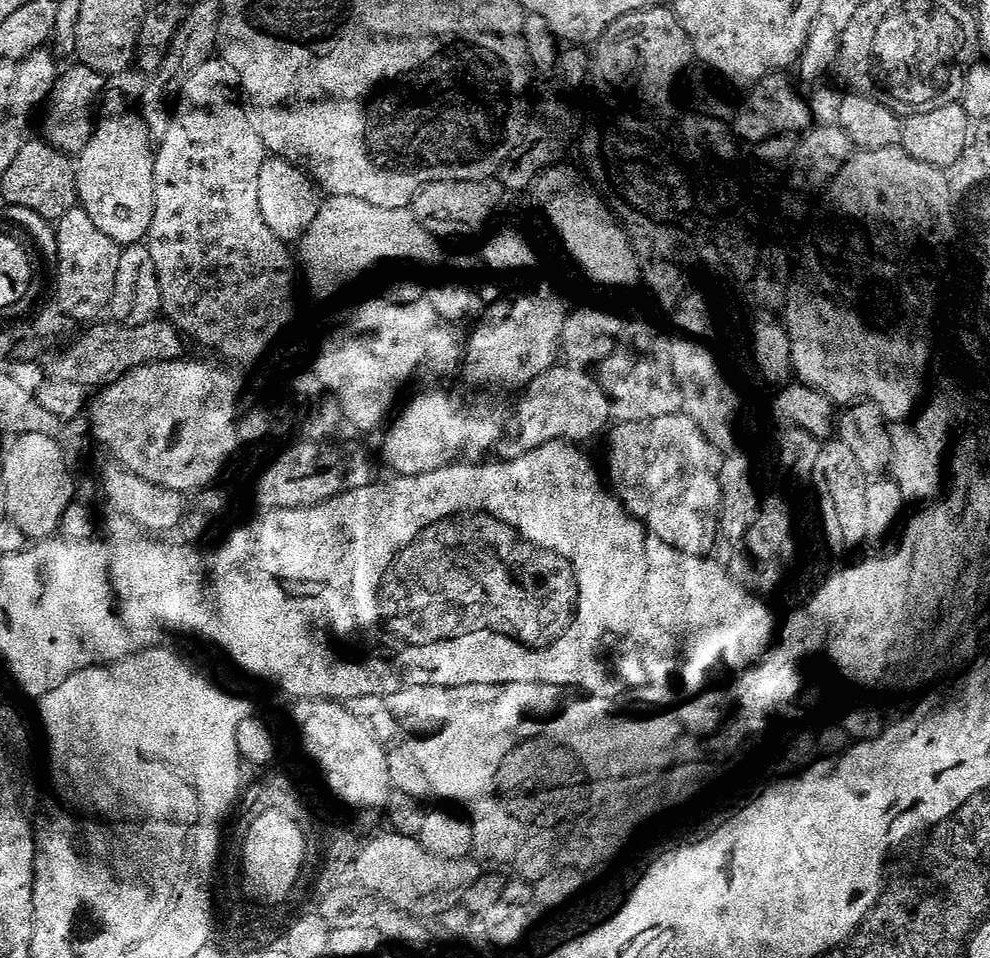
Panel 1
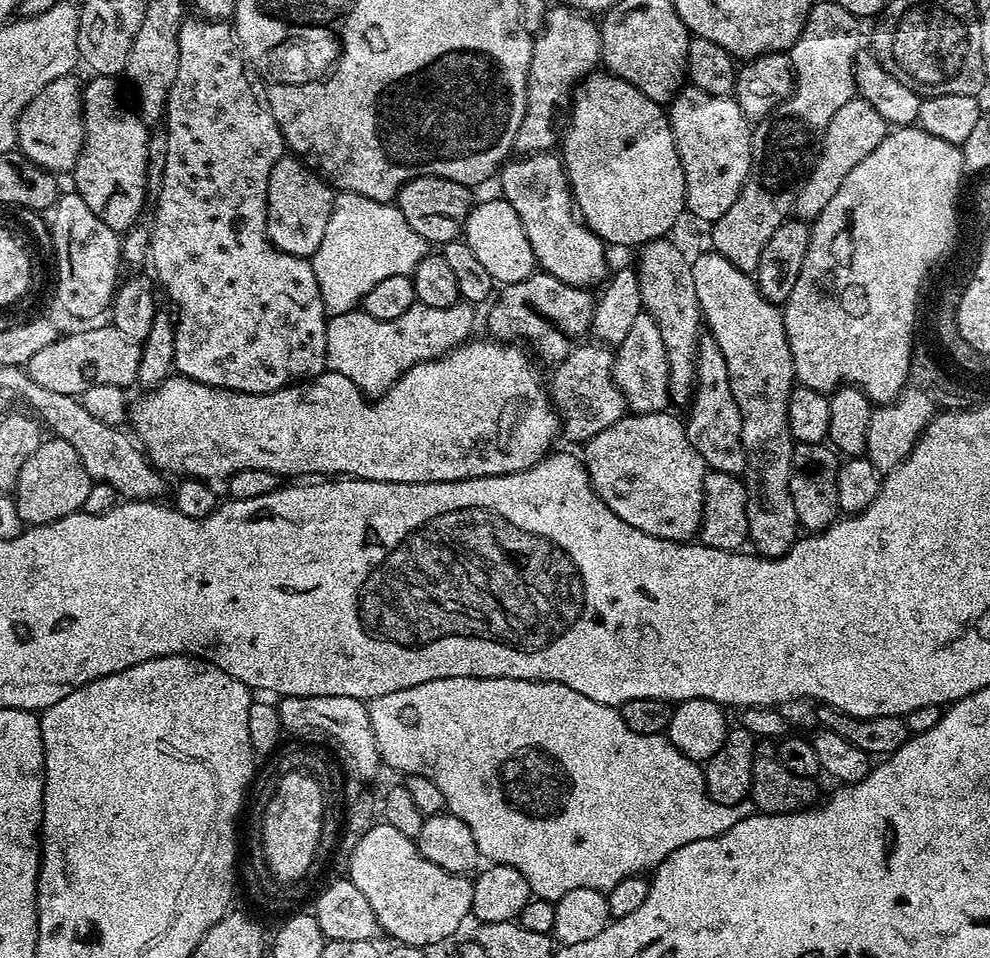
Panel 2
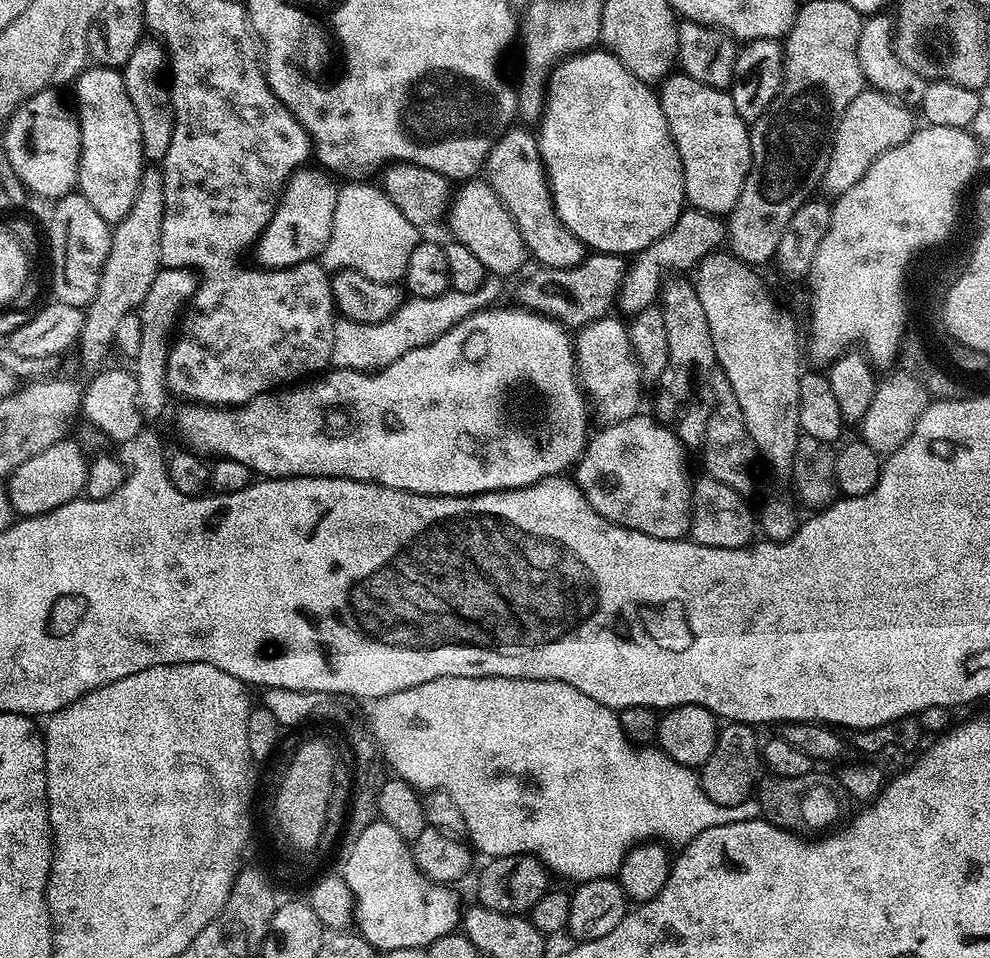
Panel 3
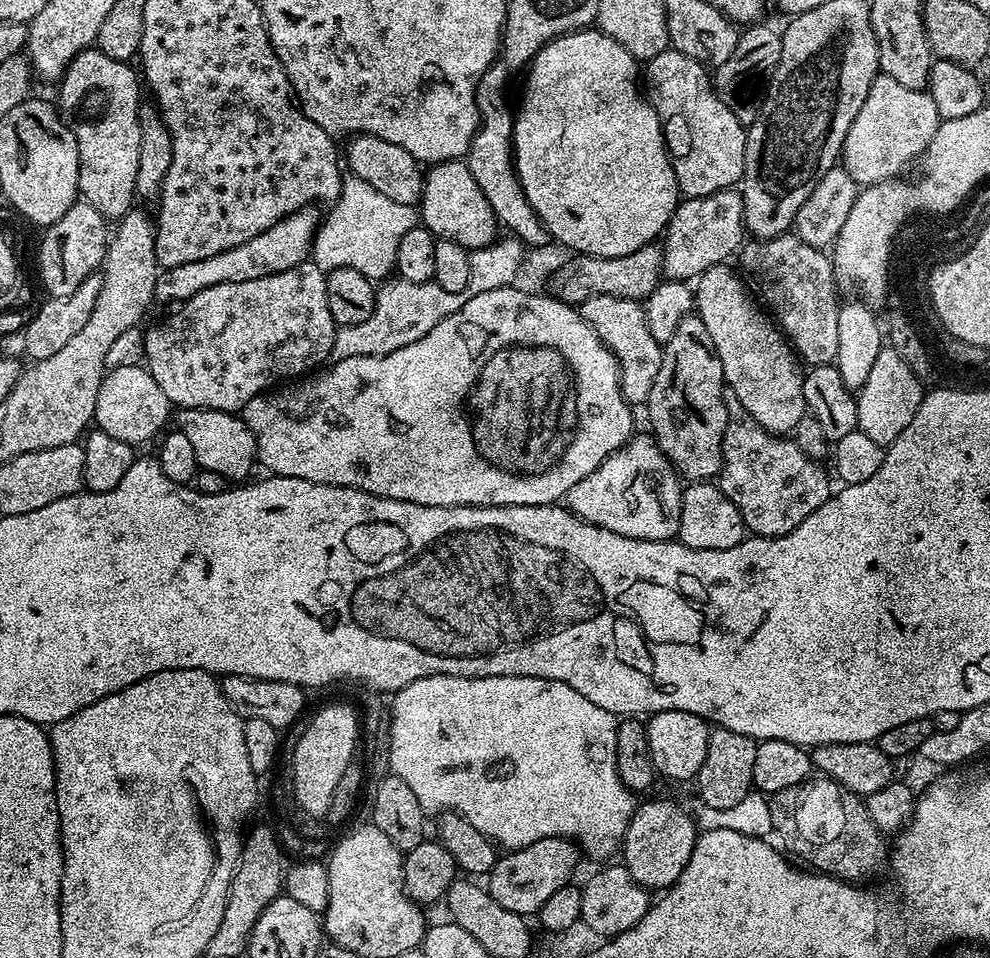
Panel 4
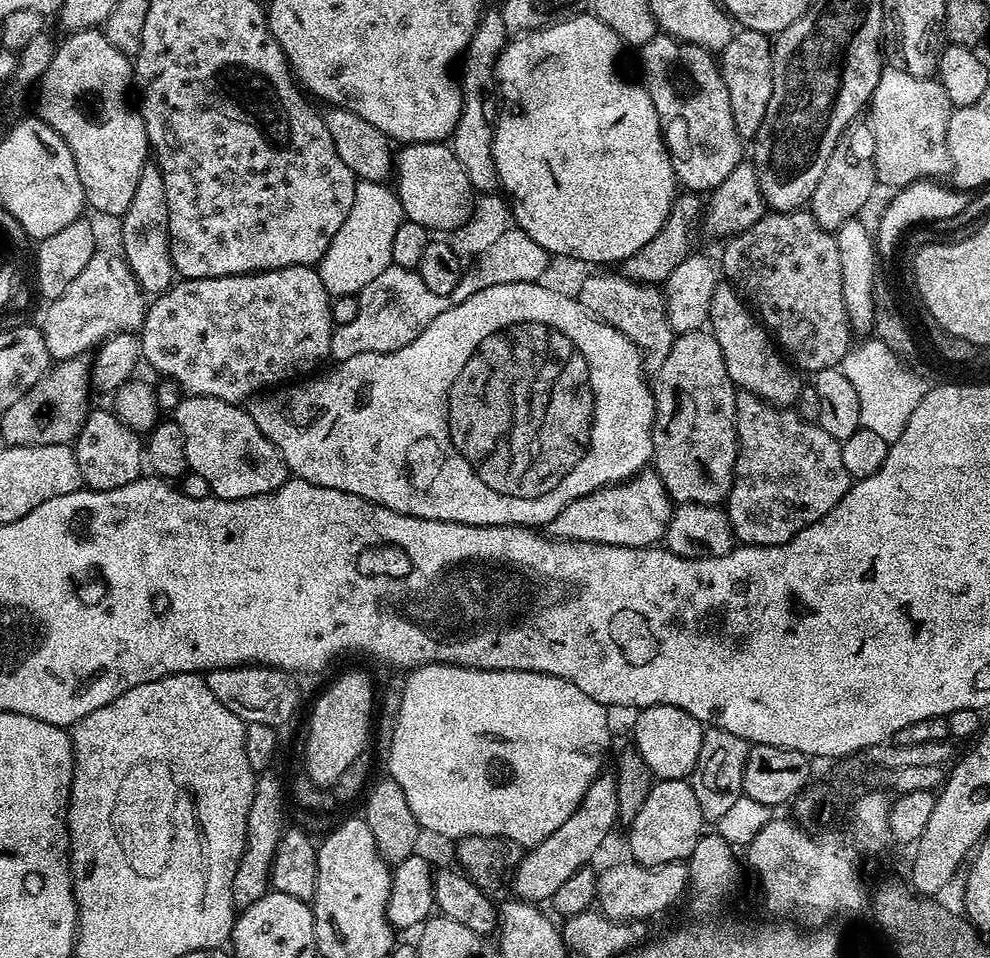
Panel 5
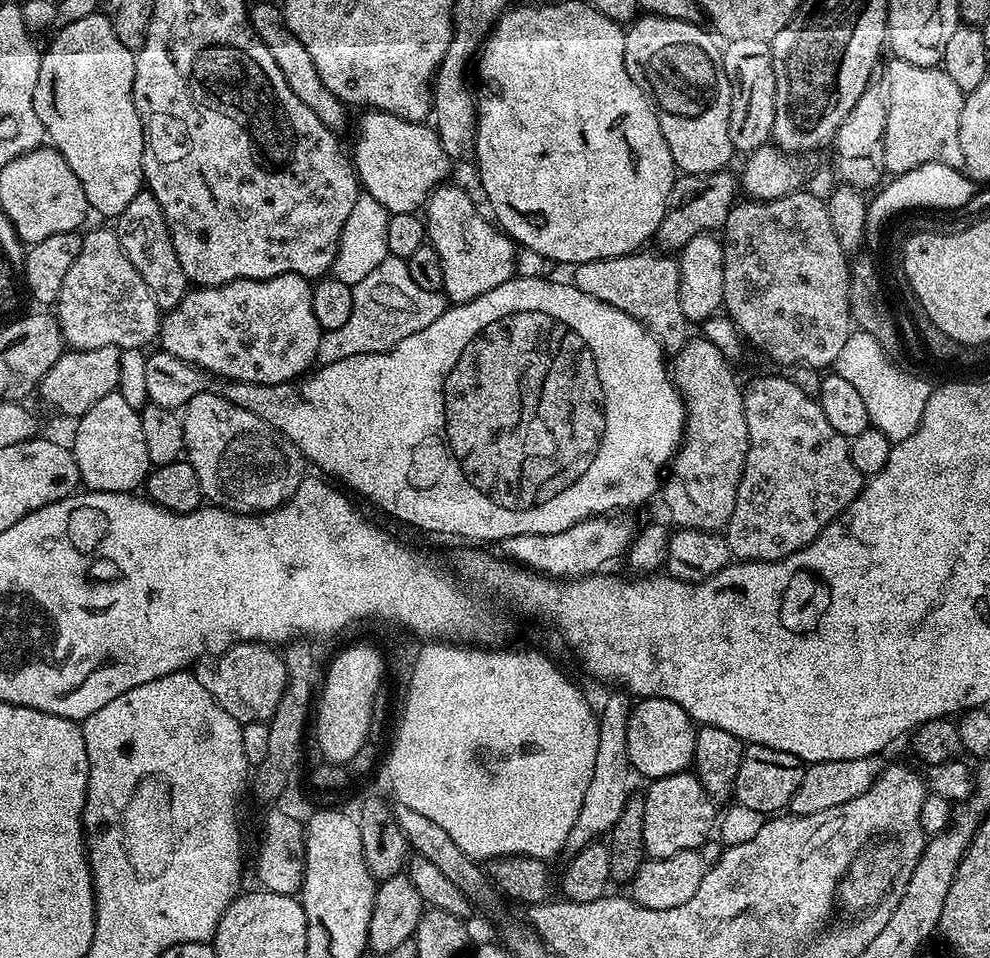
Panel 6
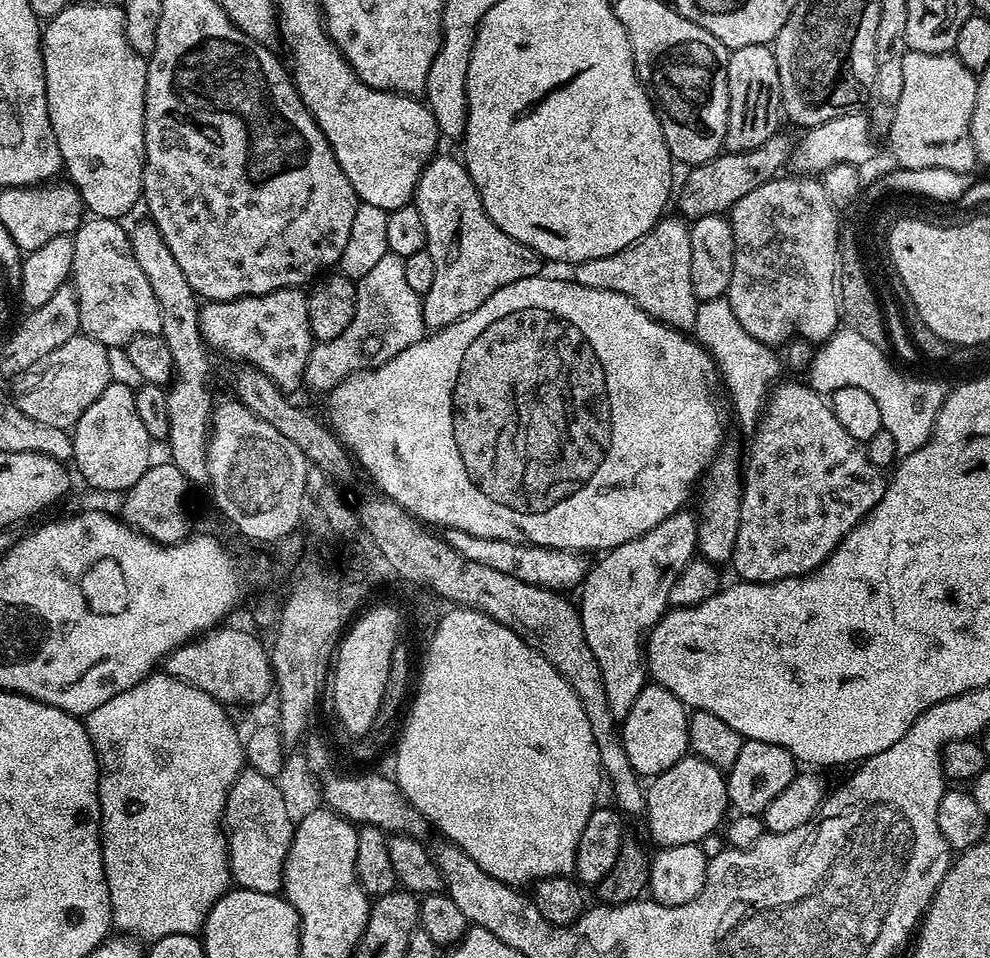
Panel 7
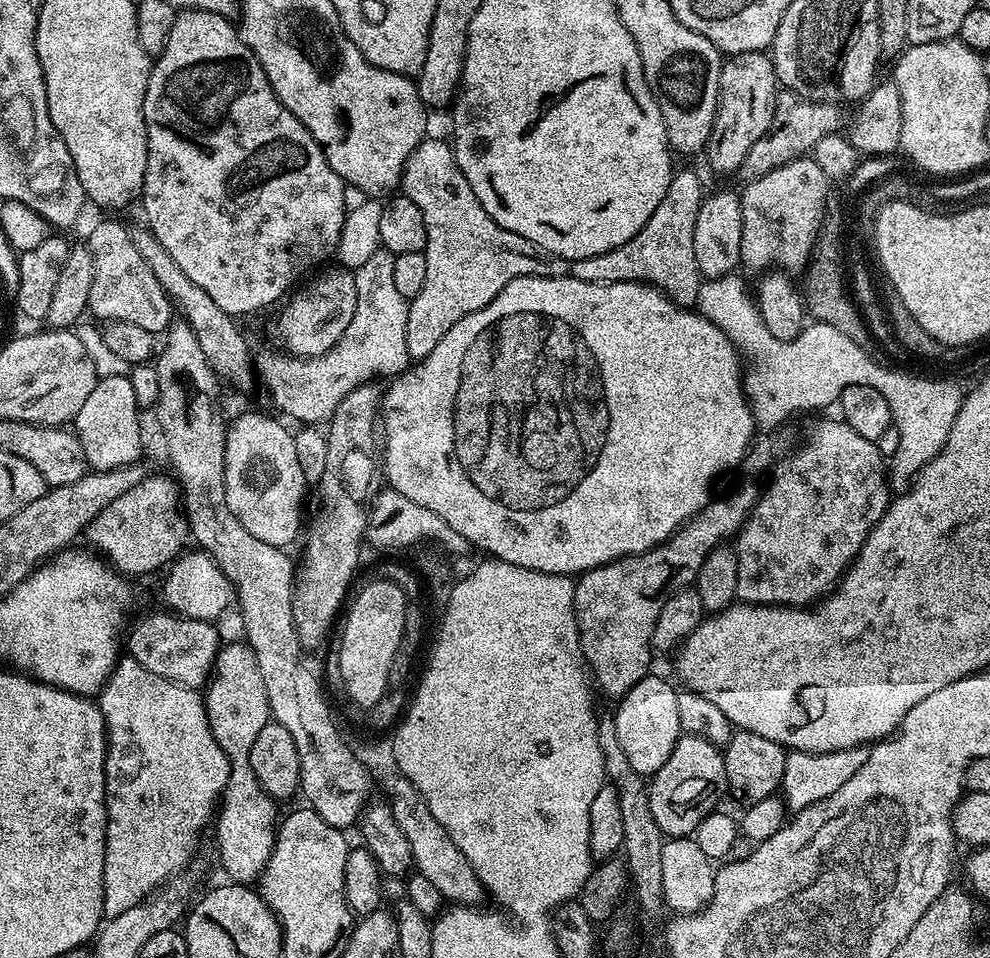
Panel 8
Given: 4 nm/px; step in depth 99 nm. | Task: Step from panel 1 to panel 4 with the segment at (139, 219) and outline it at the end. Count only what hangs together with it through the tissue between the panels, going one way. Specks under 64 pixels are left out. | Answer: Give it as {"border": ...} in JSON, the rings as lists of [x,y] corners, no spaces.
{"border":[[[93,46],[79,52],[58,81],[59,107],[65,113],[89,112],[96,116],[74,128],[80,159],[80,196],[94,206],[98,214],[112,222],[119,221],[121,216],[127,214],[137,199],[142,80],[132,66],[131,63],[102,54],[99,48]]]}

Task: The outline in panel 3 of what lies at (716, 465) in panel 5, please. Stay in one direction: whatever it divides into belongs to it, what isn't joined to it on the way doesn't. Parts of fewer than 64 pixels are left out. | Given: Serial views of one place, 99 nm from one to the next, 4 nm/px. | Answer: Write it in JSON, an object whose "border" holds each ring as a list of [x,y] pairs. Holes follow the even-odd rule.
{"border":[[[688,278],[665,279],[658,295],[662,322],[666,322],[668,361],[658,381],[655,419],[673,432],[685,449],[703,445],[708,415],[712,413],[710,377],[716,364],[710,326],[706,326],[706,310],[698,302],[696,285]],[[676,279],[676,280],[672,280]]]}

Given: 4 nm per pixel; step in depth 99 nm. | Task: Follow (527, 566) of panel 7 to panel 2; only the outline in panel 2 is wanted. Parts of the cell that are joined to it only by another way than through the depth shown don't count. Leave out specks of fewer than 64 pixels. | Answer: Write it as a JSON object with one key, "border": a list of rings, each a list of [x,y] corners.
{"border":[[[665,410],[662,412],[642,412],[624,415],[618,422],[614,422],[614,426],[602,430],[602,434],[587,440],[583,445],[582,463],[588,469],[588,477],[592,480],[593,490],[600,495],[602,502],[606,502],[606,506],[610,506],[610,510],[614,510],[614,514],[618,514],[618,518],[622,518],[622,522],[630,522],[630,526],[663,540],[688,542],[699,533],[700,521],[704,518],[704,474],[706,465],[704,459],[698,454],[698,450],[694,450],[694,446],[690,442],[685,421],[681,417],[679,420],[678,417],[671,416],[670,413],[671,411]]]}

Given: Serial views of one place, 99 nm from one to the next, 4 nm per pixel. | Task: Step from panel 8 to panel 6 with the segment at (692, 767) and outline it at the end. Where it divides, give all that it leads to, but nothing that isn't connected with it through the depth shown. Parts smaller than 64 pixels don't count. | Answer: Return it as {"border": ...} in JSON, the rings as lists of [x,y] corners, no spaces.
{"border":[[[691,771],[679,772],[661,780],[653,780],[647,786],[649,787],[648,792],[643,793],[646,818],[642,822],[642,838],[644,839],[644,851],[651,859],[661,860],[662,858],[670,858],[679,852],[699,849],[713,835],[714,825],[718,820],[718,812],[716,816],[717,805],[700,785],[700,779]]]}

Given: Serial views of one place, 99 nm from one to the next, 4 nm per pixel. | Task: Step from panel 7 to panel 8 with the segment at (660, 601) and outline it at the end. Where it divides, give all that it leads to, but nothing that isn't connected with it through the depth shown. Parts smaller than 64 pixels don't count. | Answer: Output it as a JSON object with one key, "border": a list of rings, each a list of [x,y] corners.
{"border":[[[761,435],[740,461],[738,468],[741,472],[736,485],[725,496],[717,495],[709,500],[707,506],[683,524],[666,544],[598,566],[575,581],[574,610],[576,629],[580,631],[580,648],[599,691],[601,688],[606,695],[619,698],[627,694],[630,686],[642,682],[642,678],[649,675],[651,668],[648,667],[654,657],[654,622],[658,622],[662,606],[666,606],[675,592],[693,587],[705,558],[714,549],[731,541],[748,521],[748,516],[760,501],[761,484],[766,474],[771,473],[789,451],[787,438],[780,435]]]}

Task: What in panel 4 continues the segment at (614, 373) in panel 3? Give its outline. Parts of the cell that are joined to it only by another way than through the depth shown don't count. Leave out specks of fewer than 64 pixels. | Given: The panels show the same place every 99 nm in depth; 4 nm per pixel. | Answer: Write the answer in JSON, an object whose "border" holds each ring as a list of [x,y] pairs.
{"border":[[[591,296],[578,305],[578,311],[581,318],[592,325],[600,341],[614,354],[620,368],[620,389],[624,399],[633,406],[647,405],[650,390],[654,390],[654,378],[658,378],[658,370],[662,366],[664,349],[654,334],[650,334],[643,303],[617,296]]]}

